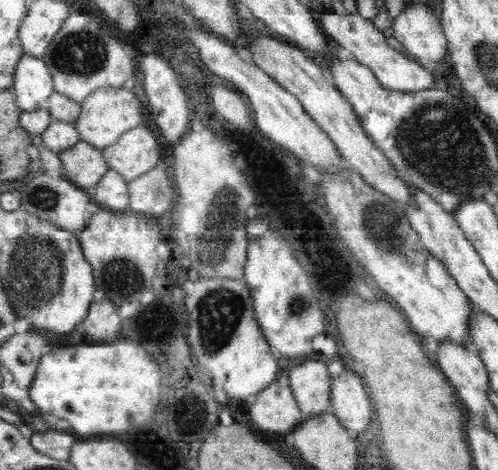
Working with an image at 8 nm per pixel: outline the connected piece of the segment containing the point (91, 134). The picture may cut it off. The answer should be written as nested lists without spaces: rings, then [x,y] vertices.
[[[125,86],[107,87],[95,91],[83,101],[81,116],[76,120],[75,125],[81,133],[81,140],[103,150],[116,144],[125,132],[143,125],[145,120],[143,110],[145,110],[143,102],[135,92],[126,90]]]

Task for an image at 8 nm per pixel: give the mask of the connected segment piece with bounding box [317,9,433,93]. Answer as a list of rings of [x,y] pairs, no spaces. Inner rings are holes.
[[[325,9],[317,15],[317,19],[323,34],[329,36],[341,48],[349,50],[353,55],[353,60],[371,70],[371,74],[375,75],[375,79],[383,88],[409,93],[427,90],[433,86],[433,75],[427,64],[414,60],[410,56],[405,57],[389,47],[385,42],[385,36],[370,21],[358,16],[356,12],[341,16],[330,9]]]

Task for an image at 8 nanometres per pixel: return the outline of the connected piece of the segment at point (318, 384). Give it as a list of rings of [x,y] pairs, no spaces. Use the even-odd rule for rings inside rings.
[[[319,360],[297,362],[297,366],[289,368],[288,380],[291,394],[305,418],[331,412],[326,363]]]

